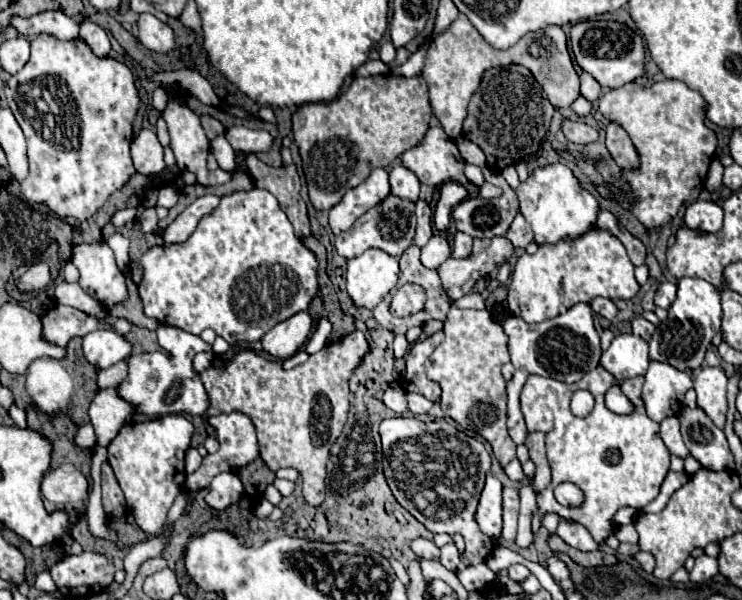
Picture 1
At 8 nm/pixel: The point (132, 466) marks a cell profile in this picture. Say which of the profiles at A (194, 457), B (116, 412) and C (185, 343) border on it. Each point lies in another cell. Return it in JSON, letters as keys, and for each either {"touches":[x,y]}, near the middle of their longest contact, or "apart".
{"A":{"touches":[184,462]},"B":{"touches":[118,432]},"C":{"touches":[165,414]}}

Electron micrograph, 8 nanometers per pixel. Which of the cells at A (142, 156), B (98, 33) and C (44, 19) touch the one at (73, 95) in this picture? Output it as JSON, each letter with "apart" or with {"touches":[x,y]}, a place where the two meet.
{"A":{"touches":[130,155]},"B":{"touches":[91,48]},"C":{"touches":[53,36]}}

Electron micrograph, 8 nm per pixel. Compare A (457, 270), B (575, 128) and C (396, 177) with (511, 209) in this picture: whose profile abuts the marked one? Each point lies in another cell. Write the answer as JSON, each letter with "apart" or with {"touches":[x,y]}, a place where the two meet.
{"A":{"touches":[489,237]},"B":"apart","C":"apart"}

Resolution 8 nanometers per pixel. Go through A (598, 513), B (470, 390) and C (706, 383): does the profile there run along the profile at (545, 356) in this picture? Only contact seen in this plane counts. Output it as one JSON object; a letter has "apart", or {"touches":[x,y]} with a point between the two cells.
{"A":{"touches":[551,378]},"B":{"touches":[506,416]},"C":"apart"}

